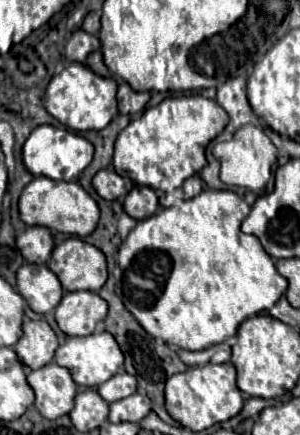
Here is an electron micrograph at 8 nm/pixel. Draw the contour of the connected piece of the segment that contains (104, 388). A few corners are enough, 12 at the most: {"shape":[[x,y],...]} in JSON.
{"shape":[[117,372],[97,388],[109,404],[135,394],[137,380]]}

